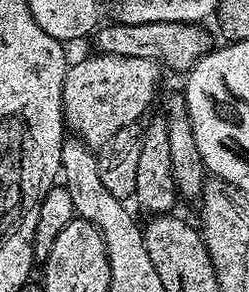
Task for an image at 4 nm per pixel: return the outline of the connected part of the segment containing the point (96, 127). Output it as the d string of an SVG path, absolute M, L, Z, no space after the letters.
M93 54L90 60L70 63L65 70L61 109L65 111L66 129L75 131L76 139L94 150L104 149L127 126L137 124L157 92L162 69L156 60L123 58Z

